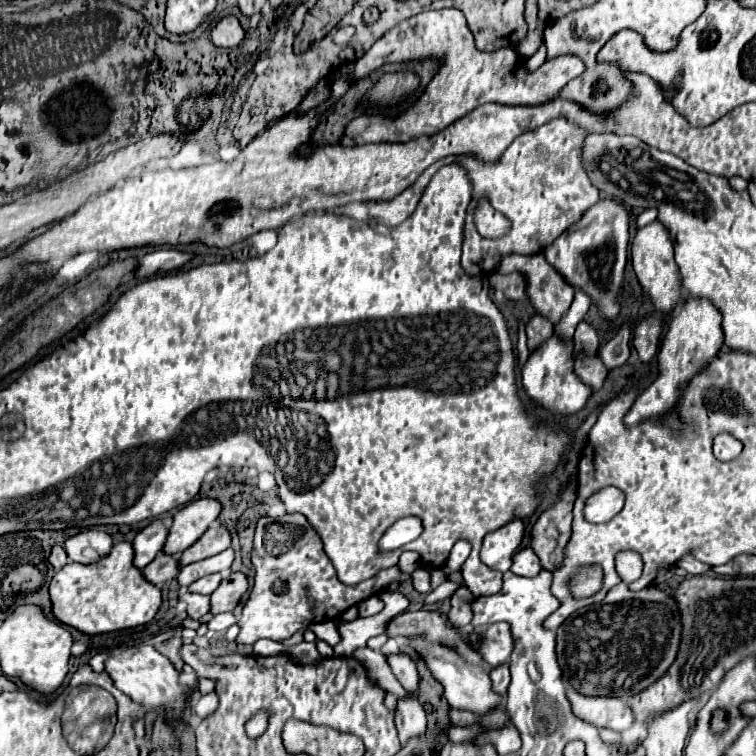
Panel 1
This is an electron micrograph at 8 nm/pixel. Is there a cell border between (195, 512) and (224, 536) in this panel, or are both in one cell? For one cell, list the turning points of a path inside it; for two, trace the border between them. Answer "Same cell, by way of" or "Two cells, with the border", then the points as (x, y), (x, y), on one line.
Two cells, with the border (177, 557), (179, 557), (184, 551), (186, 551), (188, 547), (191, 547), (214, 523), (217, 523)

